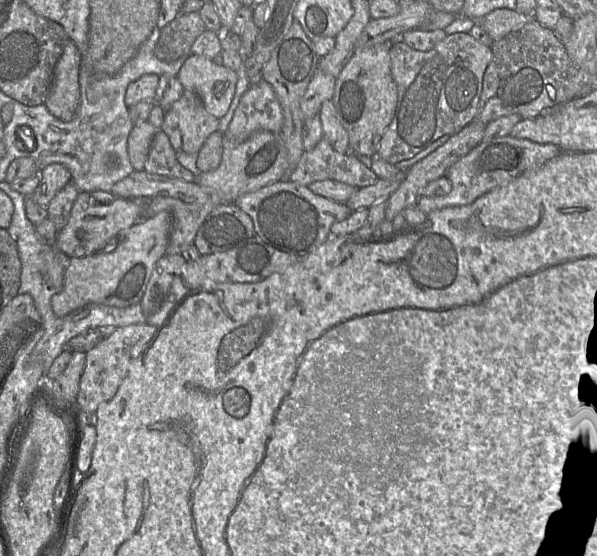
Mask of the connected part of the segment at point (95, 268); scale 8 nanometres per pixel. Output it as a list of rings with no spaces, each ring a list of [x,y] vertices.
[[[161,211],[146,220],[121,230],[114,243],[83,257],[71,257],[64,273],[63,289],[52,296],[55,315],[63,317],[87,304],[127,307],[140,303],[155,263],[166,254],[172,216]]]

